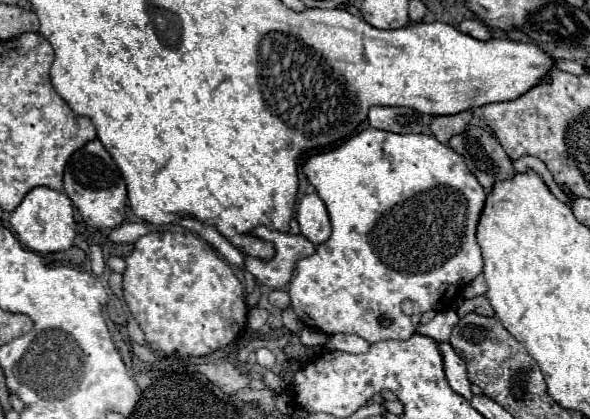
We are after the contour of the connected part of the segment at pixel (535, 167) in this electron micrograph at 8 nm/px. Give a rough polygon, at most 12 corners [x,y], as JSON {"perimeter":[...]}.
{"perimeter":[[532,155],[514,161],[518,173],[534,171],[542,177],[550,193],[568,203],[570,199],[554,183],[546,165]]}

